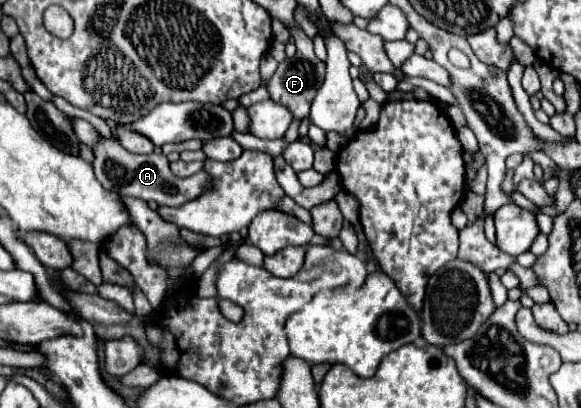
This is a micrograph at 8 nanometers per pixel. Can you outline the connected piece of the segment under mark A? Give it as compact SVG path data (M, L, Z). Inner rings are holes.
M103 138L95 146L93 154L95 154L95 162L93 162L95 178L103 184L103 188L113 190L117 194L135 196L145 202L153 200L161 206L181 206L189 200L199 198L203 192L207 192L211 188L211 176L205 170L201 170L189 178L177 178L169 170L169 160L163 154L137 156L137 154L131 154L125 148L121 148L119 140L115 140L115 138Z

